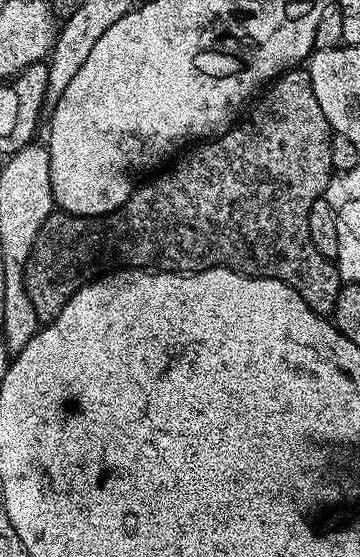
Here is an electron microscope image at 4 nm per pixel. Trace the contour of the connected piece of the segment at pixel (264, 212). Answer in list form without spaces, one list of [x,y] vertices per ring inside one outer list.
[[[293,68],[281,74],[279,78],[275,79],[272,88],[273,90],[253,108],[252,122],[242,123],[243,121],[241,121],[239,124],[233,125],[227,134],[221,134],[211,140],[204,140],[193,145],[191,147],[193,150],[185,158],[177,157],[171,163],[173,166],[169,170],[161,169],[159,171],[161,174],[157,178],[150,179],[149,182],[141,181],[117,210],[111,210],[109,214],[98,214],[95,218],[83,218],[81,214],[63,212],[53,212],[49,215],[38,232],[37,240],[25,265],[26,292],[30,296],[31,303],[34,304],[34,311],[41,324],[54,321],[62,312],[62,308],[66,308],[68,301],[80,289],[90,282],[97,281],[109,268],[159,268],[164,272],[179,272],[181,274],[195,274],[198,270],[209,270],[210,268],[226,268],[251,278],[282,280],[282,284],[294,288],[294,292],[298,292],[298,296],[302,296],[302,300],[306,300],[306,304],[310,304],[310,308],[316,314],[332,315],[334,304],[338,304],[338,292],[342,285],[342,279],[335,261],[324,258],[322,252],[318,252],[318,248],[314,248],[314,240],[310,240],[310,208],[318,199],[324,197],[324,189],[327,188],[328,181],[332,179],[334,173],[330,160],[330,144],[334,131],[314,96],[314,84],[310,80],[307,69]]]

